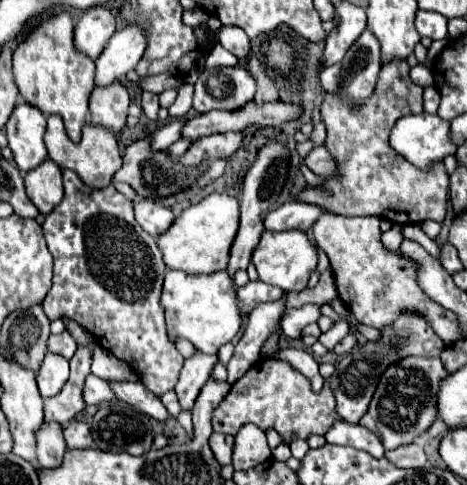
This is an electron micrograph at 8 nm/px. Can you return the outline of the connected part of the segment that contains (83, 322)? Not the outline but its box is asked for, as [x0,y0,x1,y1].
[42,172,184,396]

